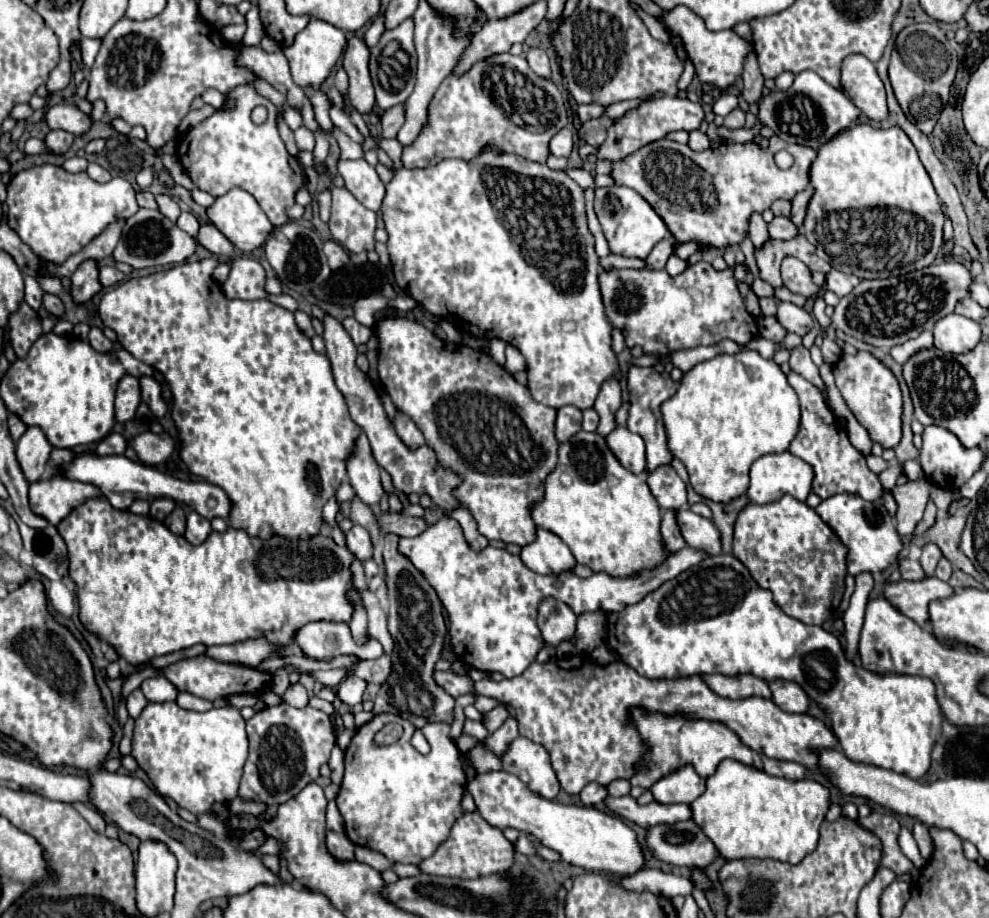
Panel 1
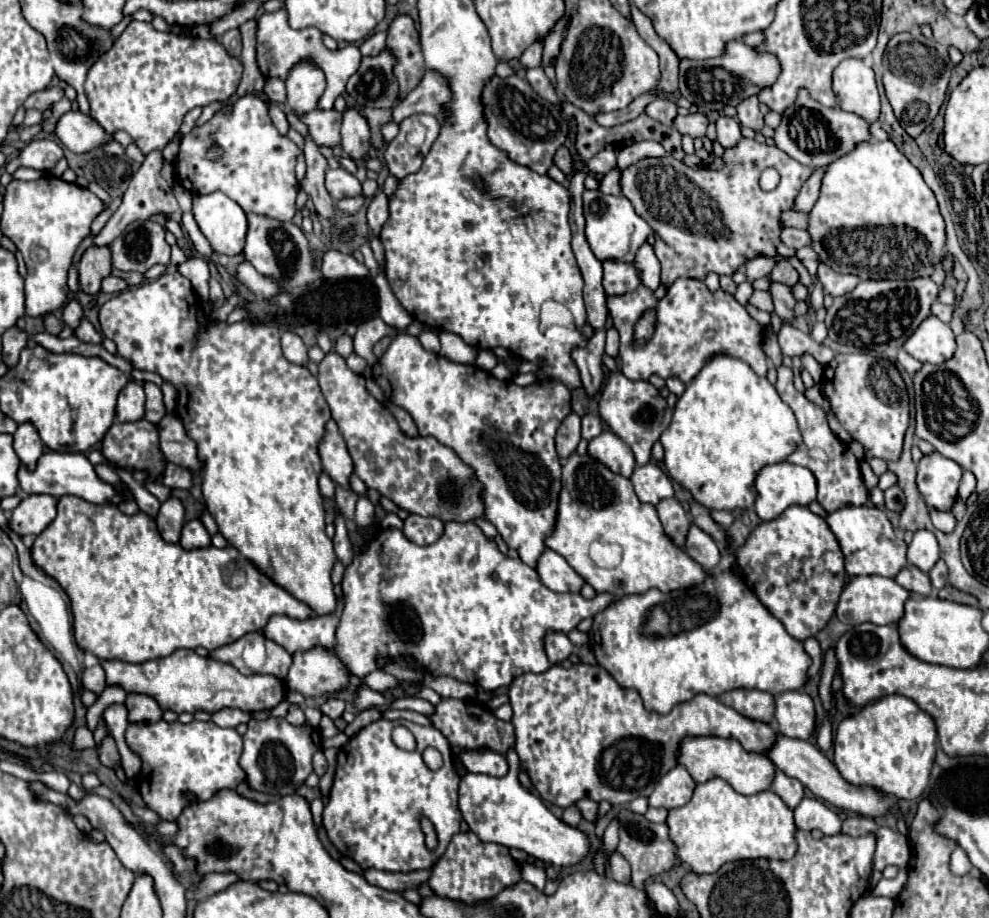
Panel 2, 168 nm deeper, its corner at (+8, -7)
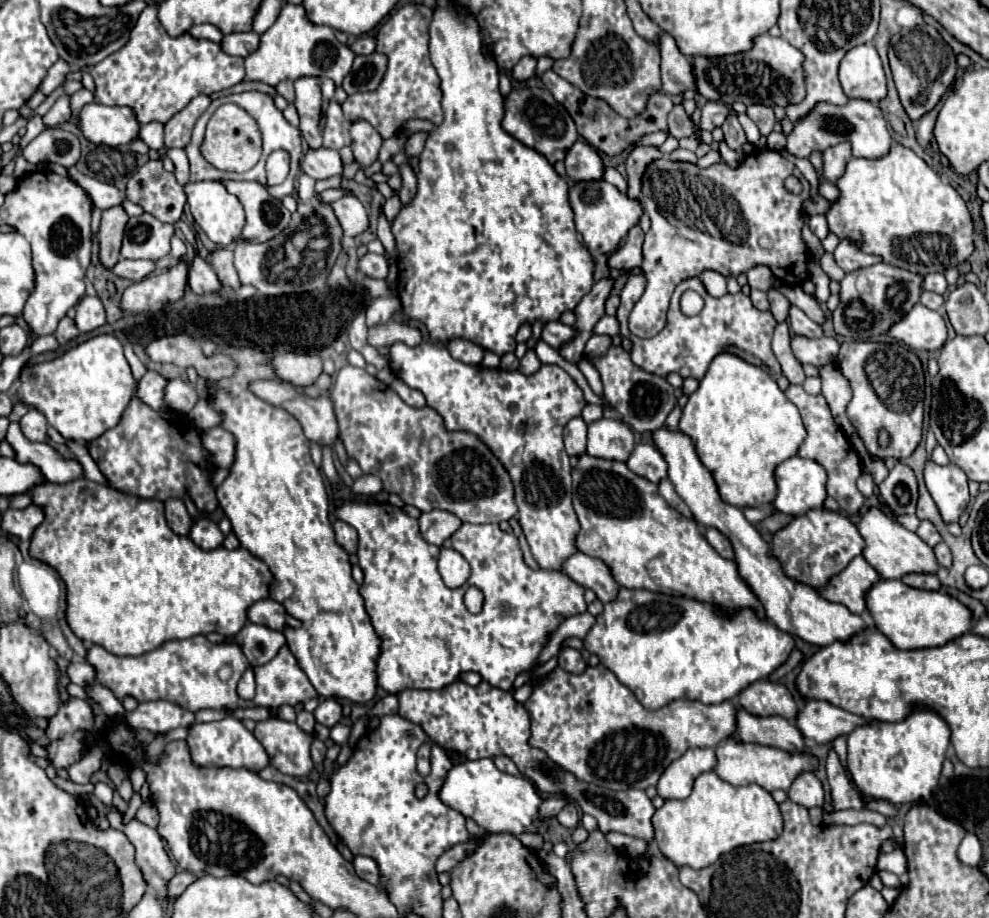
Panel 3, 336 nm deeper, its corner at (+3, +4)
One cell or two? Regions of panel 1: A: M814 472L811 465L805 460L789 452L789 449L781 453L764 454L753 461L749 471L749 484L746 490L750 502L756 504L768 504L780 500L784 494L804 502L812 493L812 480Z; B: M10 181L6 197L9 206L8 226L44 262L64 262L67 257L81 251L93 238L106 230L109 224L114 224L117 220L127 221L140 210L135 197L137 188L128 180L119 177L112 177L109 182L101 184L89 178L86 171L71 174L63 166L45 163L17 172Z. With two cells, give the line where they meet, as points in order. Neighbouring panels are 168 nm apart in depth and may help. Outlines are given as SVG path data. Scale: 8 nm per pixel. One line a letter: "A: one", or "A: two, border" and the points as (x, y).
A: one
B: one

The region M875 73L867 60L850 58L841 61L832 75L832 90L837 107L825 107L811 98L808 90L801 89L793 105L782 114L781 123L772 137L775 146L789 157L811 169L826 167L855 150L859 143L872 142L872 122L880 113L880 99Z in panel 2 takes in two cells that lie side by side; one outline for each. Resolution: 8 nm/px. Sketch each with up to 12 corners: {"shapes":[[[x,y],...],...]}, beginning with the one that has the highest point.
{"shapes":[[[841,61],[837,106],[872,124],[880,113],[869,61]],[[801,89],[775,146],[811,169],[872,142],[871,124]]]}

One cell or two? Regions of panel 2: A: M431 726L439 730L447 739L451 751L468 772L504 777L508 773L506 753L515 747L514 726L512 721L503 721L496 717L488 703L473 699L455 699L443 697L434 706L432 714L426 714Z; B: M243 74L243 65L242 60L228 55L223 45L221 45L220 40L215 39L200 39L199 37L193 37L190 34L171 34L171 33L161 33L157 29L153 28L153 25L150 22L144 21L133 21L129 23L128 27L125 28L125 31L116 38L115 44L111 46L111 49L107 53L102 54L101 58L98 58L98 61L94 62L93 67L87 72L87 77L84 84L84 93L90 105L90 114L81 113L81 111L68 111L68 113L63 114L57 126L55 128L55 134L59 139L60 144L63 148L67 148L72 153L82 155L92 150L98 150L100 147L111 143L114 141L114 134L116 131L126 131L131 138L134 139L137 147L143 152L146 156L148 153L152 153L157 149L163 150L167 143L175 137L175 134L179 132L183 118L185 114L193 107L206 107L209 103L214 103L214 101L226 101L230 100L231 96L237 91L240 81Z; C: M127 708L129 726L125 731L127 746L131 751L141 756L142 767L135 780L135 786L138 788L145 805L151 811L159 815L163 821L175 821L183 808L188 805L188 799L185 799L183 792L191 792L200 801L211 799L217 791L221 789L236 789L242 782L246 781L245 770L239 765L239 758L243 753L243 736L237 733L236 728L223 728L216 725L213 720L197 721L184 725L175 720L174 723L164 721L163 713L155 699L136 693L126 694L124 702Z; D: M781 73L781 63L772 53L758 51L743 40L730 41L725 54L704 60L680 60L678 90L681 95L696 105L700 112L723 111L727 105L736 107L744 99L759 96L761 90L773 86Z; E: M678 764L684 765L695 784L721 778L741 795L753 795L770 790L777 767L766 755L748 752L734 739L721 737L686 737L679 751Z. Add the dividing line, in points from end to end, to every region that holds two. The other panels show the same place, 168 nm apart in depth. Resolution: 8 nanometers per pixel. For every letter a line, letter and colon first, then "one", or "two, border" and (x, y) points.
A: two, border (456, 756), (464, 750), (484, 749), (494, 750), (504, 756)
B: two, border (90, 113), (100, 125), (111, 134)
C: two, border (162, 718), (150, 723), (130, 724)
D: one
E: one

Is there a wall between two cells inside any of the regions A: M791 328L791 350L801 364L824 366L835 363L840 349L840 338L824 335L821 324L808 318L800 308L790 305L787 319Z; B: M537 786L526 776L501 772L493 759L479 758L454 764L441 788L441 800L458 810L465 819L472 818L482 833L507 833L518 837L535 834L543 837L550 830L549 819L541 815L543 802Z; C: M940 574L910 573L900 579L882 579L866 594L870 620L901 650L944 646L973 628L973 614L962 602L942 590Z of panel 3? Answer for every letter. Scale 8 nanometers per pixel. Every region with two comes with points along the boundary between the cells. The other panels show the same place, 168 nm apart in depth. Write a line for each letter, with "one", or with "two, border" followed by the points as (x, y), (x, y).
A: two, border (792, 334), (808, 336), (823, 335)
B: one
C: two, border (898, 579), (913, 587), (941, 590)

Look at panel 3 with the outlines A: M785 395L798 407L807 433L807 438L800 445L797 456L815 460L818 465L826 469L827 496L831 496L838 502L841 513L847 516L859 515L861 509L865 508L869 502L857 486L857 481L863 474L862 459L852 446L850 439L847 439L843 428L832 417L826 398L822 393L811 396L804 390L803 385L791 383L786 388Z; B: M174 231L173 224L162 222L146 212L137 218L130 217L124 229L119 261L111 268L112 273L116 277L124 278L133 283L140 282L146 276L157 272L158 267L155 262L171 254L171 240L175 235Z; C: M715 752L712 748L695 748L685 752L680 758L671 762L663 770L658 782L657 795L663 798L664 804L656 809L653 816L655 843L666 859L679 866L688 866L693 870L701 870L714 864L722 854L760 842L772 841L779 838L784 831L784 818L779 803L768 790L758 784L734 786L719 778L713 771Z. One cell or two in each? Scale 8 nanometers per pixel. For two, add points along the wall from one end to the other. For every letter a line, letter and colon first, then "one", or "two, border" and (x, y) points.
A: one
B: two, border (119, 259), (143, 258), (150, 259), (154, 263)
C: two, border (712, 771), (704, 771), (693, 782), (691, 791), (685, 798), (669, 798), (665, 800)

